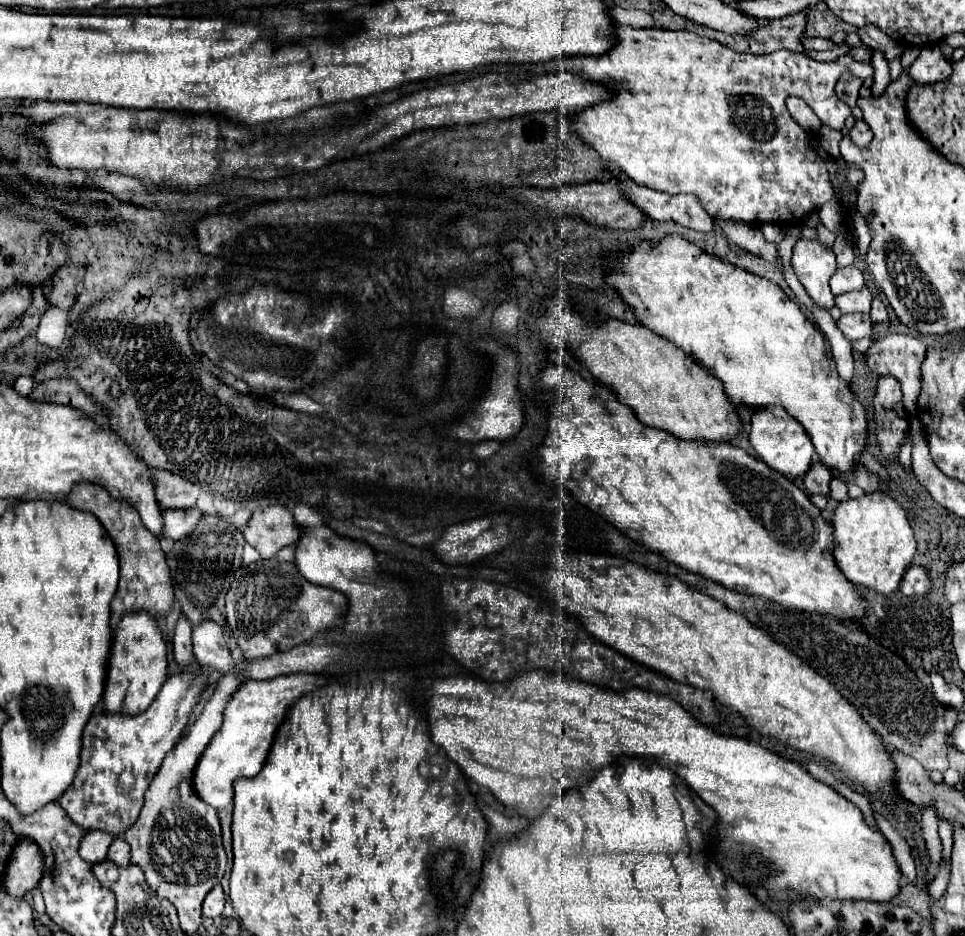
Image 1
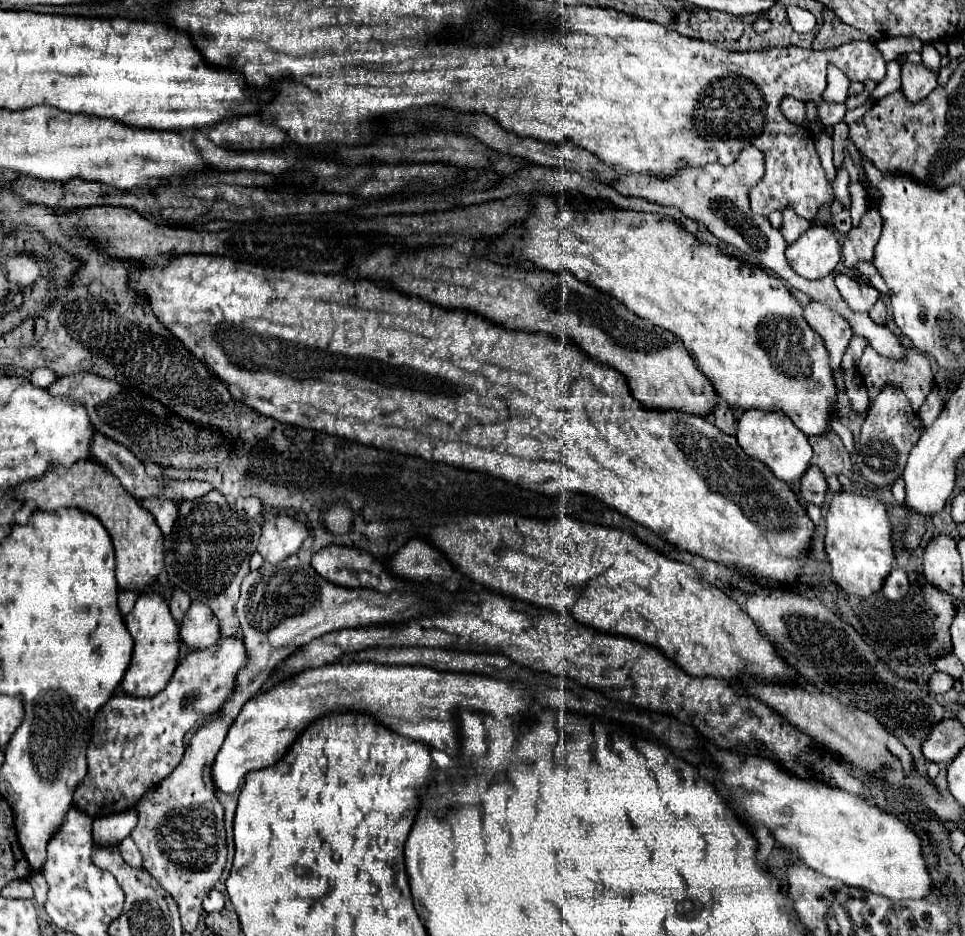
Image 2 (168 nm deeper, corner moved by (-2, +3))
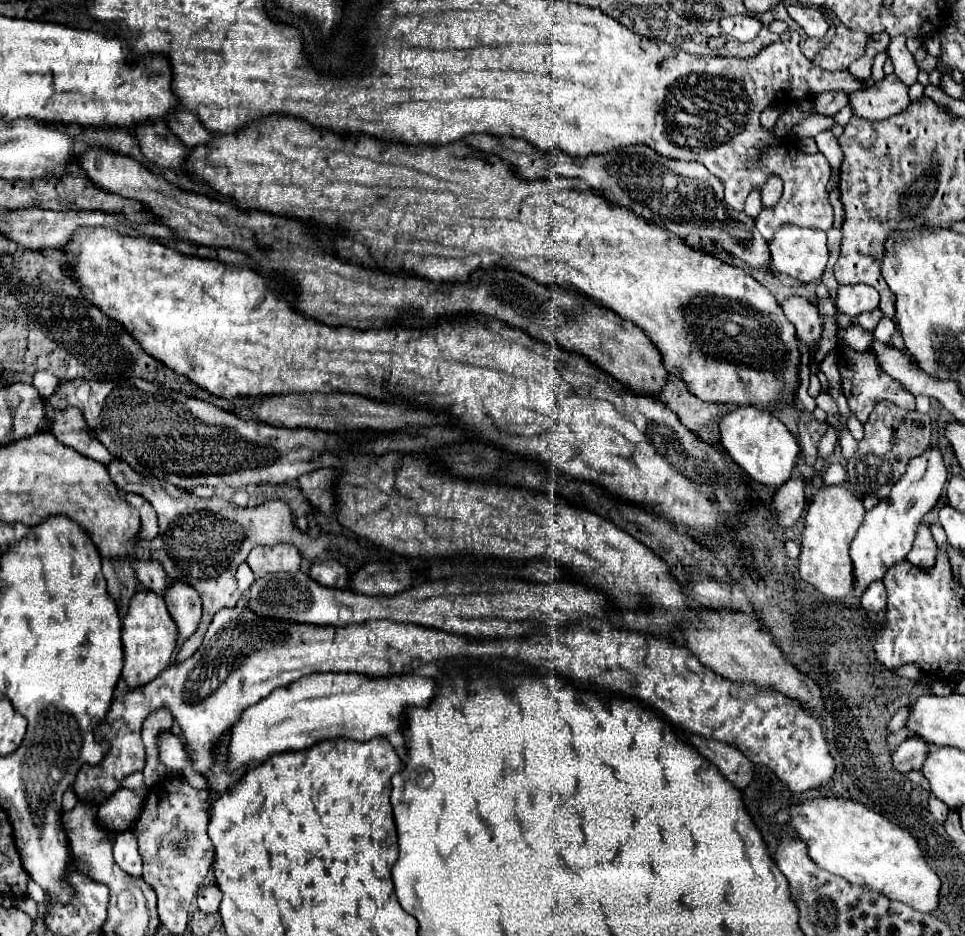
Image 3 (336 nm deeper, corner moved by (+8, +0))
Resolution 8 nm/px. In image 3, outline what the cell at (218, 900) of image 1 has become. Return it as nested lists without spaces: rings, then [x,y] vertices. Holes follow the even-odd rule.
[[[208,884],[204,886],[200,892],[198,892],[198,898],[196,898],[196,904],[202,912],[218,912],[218,906],[220,906],[220,900],[222,900],[222,892],[218,890],[216,884]]]

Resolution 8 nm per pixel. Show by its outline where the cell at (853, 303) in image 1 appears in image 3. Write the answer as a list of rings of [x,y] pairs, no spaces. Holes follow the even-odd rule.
[[[868,284],[840,286],[836,296],[836,308],[852,318],[856,318],[862,312],[872,312],[874,308],[878,308],[878,302],[880,294]]]

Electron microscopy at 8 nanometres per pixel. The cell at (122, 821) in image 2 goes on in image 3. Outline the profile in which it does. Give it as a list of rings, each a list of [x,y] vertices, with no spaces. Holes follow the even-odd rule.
[[[130,788],[116,790],[98,810],[98,822],[114,832],[128,830],[140,816],[144,806],[144,792],[134,792]]]

